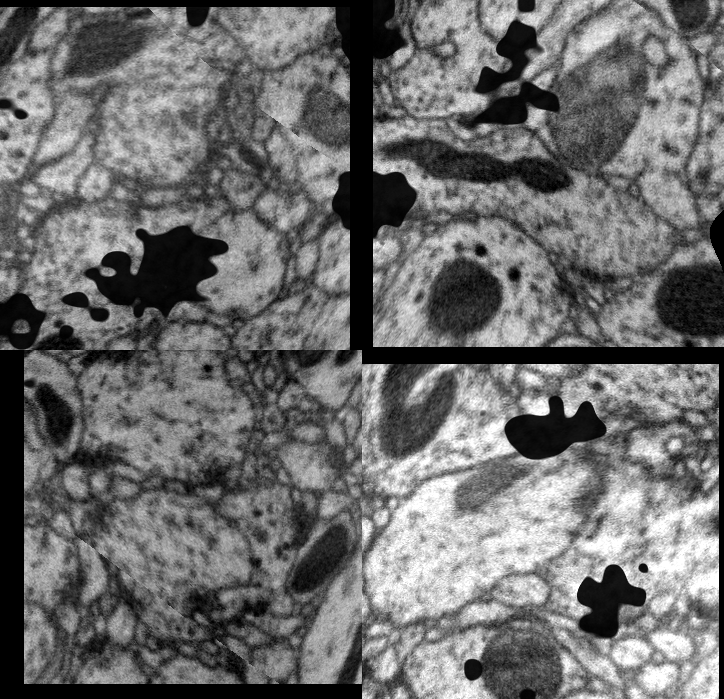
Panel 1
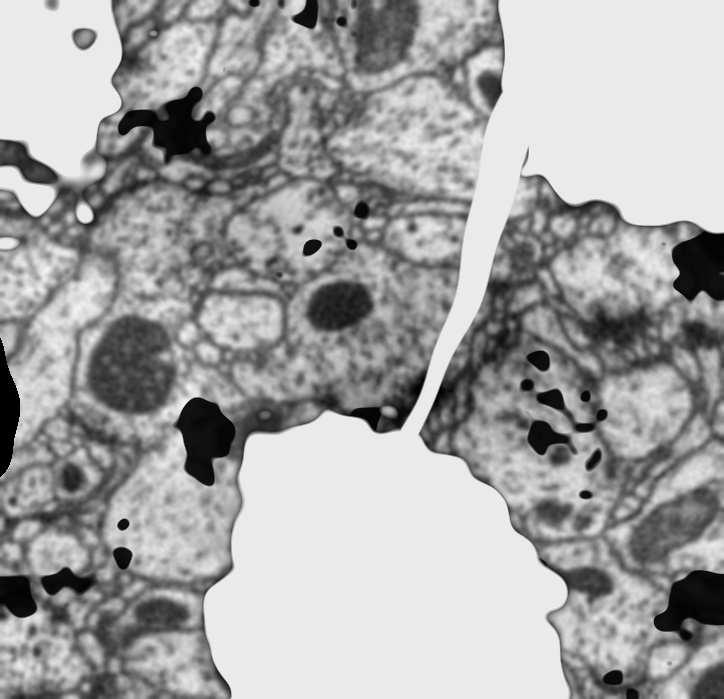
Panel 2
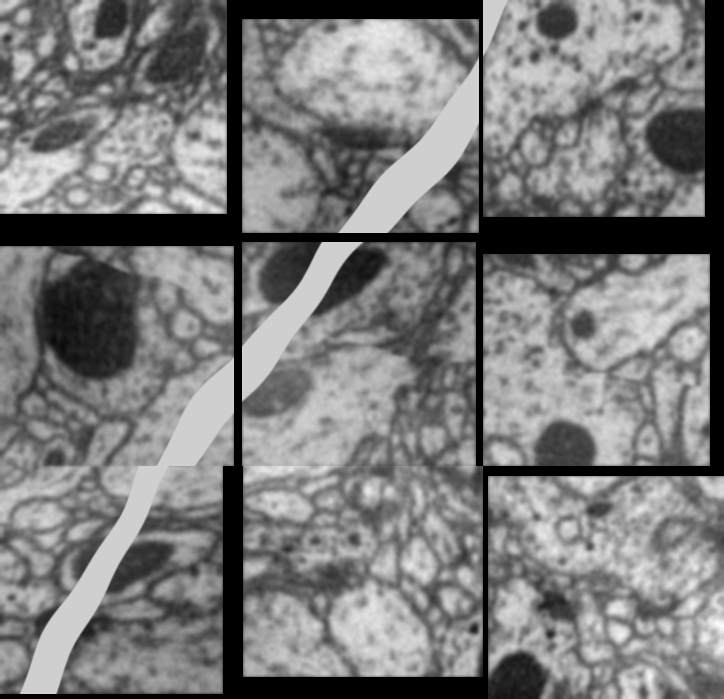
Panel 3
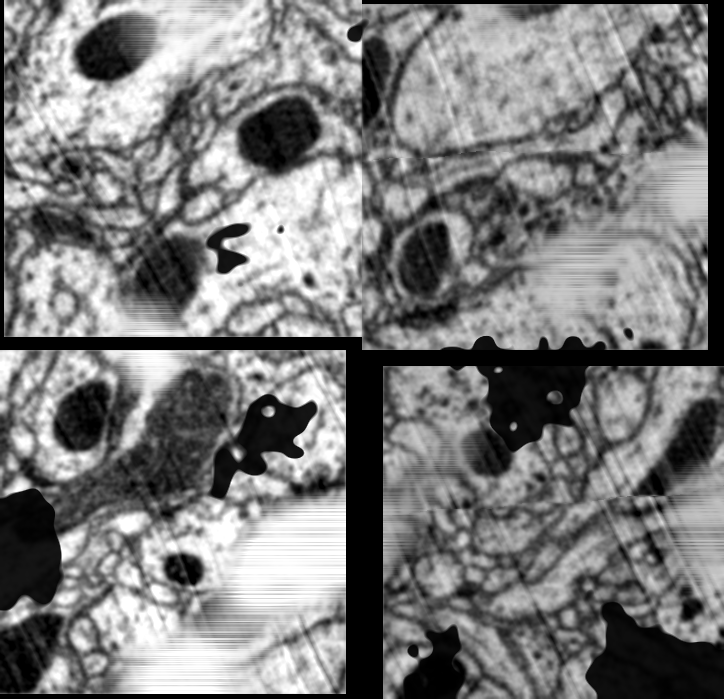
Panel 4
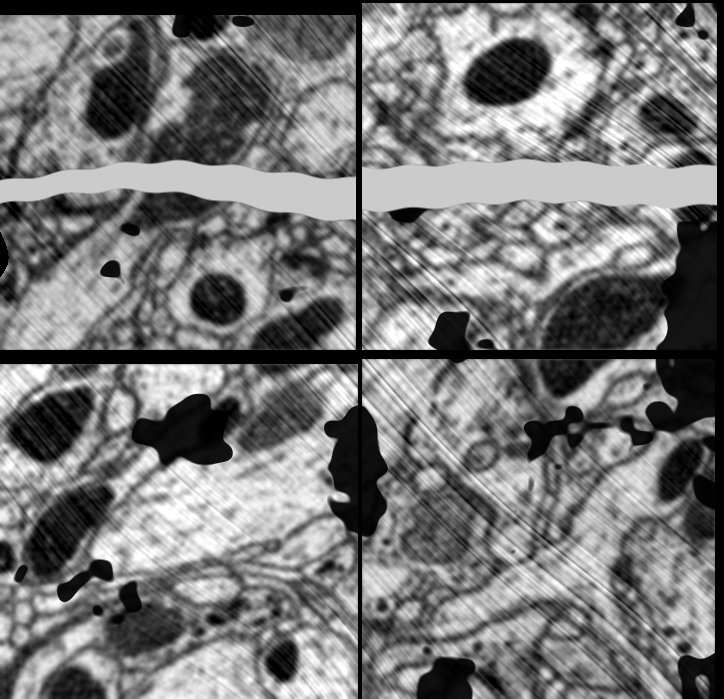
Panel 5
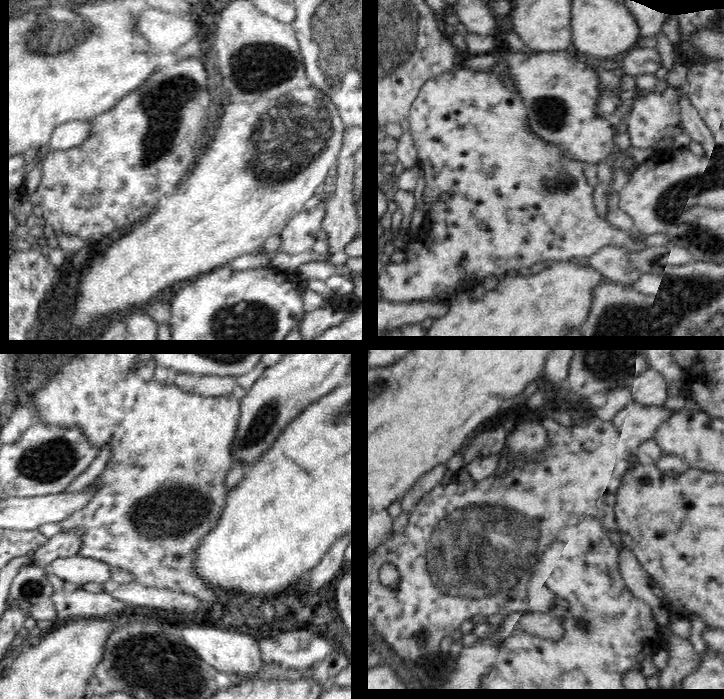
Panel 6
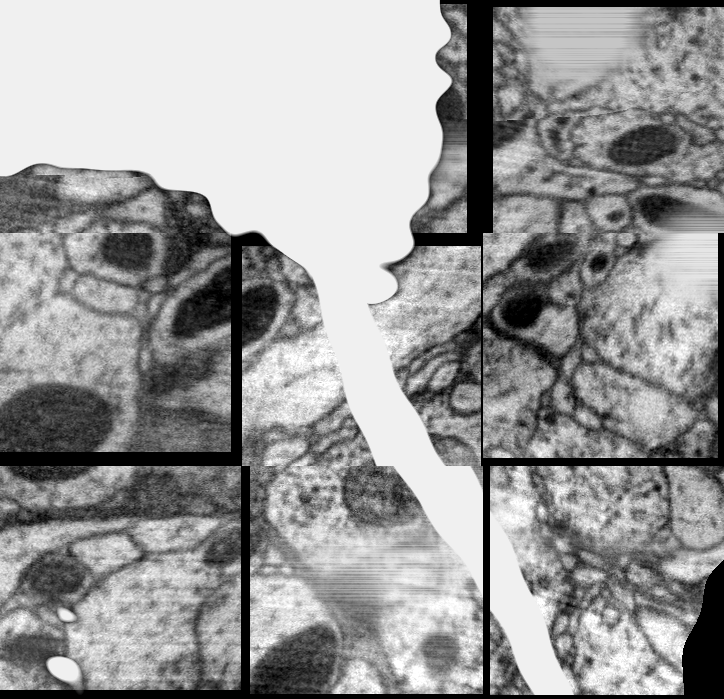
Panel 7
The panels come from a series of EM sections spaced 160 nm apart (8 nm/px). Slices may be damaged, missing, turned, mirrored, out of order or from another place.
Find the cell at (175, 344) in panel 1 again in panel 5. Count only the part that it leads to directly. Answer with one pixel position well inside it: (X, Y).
(168, 382)

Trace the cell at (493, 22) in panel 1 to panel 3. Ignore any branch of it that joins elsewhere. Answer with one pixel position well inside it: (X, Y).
(627, 312)

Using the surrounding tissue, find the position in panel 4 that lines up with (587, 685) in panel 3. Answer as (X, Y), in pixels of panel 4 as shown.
(539, 674)

